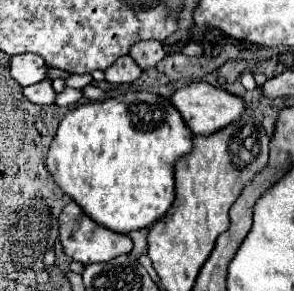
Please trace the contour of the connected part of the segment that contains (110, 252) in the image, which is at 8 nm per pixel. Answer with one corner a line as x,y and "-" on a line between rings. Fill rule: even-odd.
67,203
65,209
61,211
61,217
59,217
59,239
63,243
63,249
65,253
73,259
73,261
79,261
83,265
89,265
89,263
105,263
117,255
125,255
125,253
131,253
133,249
133,241
127,237
127,235
121,235
121,233
113,233
111,229
95,223
93,219
89,219
89,215
85,215
81,211
81,207
77,203

